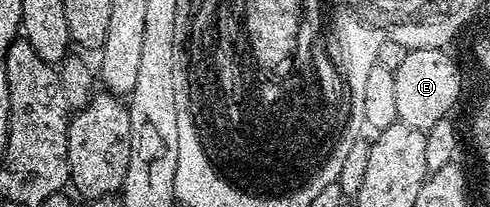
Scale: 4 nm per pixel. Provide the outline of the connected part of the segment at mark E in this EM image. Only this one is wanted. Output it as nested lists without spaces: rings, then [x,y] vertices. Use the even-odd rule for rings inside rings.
[[[410,49],[395,73],[398,122],[416,129],[430,129],[446,120],[461,97],[461,73],[445,49]]]

